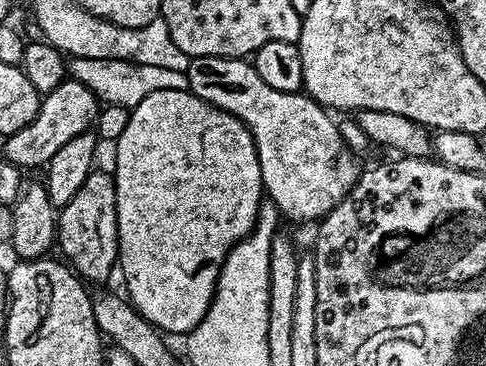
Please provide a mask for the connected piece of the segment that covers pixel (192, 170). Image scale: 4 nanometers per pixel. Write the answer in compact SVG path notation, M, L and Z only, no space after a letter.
M189 90L151 93L137 107L131 108L130 112L126 129L123 130L120 139L114 143L114 148L116 148L114 180L116 184L117 237L119 239L118 271L124 274L124 287L128 290L124 290L126 298L135 307L137 313L146 322L152 323L160 333L169 331L172 335L184 337L200 324L202 317L206 317L212 304L212 298L216 296L216 279L220 276L220 268L224 265L225 257L231 253L233 247L241 239L246 239L251 235L252 229L260 217L260 204L266 195L262 181L262 169L252 134L248 132L246 124L240 119L235 119L230 113L211 107Z

